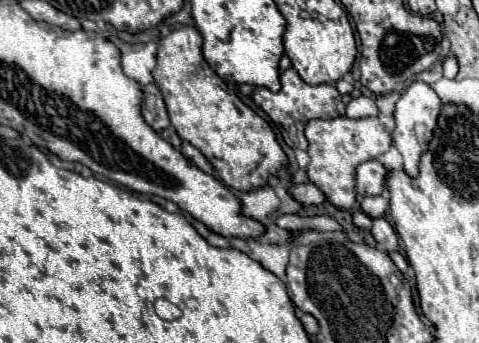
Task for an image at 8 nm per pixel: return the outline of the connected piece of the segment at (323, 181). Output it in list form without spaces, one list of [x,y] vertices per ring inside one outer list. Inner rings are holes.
[[[378,117],[312,119],[306,125],[306,139],[310,143],[310,163],[306,167],[310,181],[322,189],[332,205],[342,209],[350,209],[356,203],[356,167],[364,161],[384,155],[392,147],[392,135],[386,131]]]

